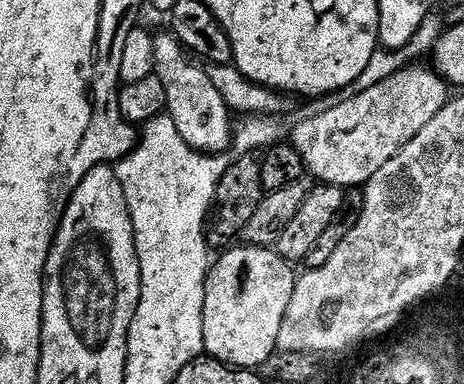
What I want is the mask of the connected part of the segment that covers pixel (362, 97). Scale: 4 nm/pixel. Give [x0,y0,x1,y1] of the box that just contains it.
[289,66,448,187]

